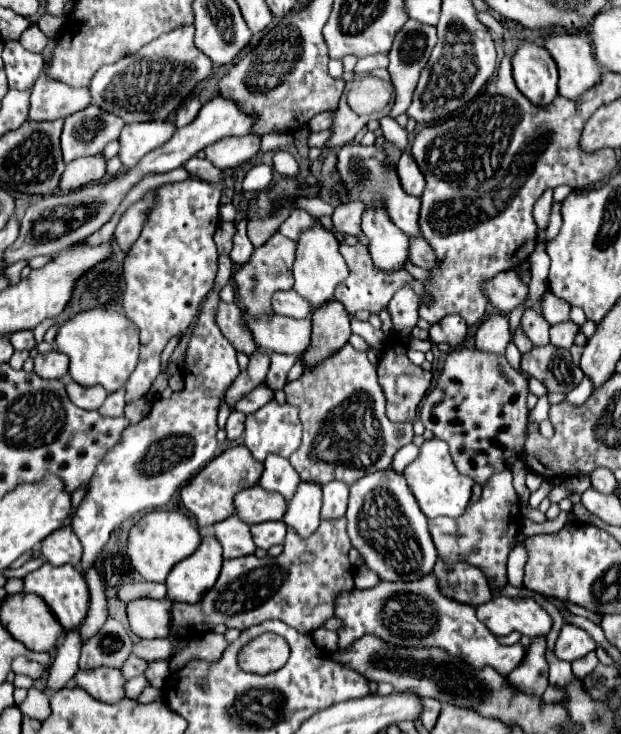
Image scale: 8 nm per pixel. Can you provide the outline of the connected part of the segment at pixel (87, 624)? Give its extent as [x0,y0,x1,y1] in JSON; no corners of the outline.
[84,568,108,640]

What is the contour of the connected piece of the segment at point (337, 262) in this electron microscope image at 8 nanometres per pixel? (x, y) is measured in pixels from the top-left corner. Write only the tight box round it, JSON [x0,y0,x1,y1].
[294,222,348,310]

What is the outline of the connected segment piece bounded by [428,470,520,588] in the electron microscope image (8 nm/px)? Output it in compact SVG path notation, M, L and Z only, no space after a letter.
M504 470L502 474L494 474L488 484L482 488L482 496L476 502L470 502L466 512L460 518L440 516L436 520L428 520L428 528L438 550L438 556L444 560L468 560L468 564L476 564L486 576L492 588L506 586L506 560L514 546L514 536L520 530L520 500L512 486L512 472Z

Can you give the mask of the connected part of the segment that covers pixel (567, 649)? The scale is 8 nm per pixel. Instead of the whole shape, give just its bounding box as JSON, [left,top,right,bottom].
[554,624,596,662]

